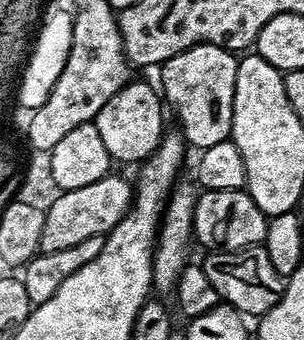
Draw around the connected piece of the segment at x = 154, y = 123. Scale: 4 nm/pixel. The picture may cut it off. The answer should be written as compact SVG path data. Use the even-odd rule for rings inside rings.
M129 82L103 109L99 109L95 120L99 129L99 137L103 145L107 145L107 153L110 160L121 163L134 163L140 165L148 159L149 154L161 143L166 134L165 115L163 110L163 99L158 88L149 83ZM161 107L162 111L161 112Z

